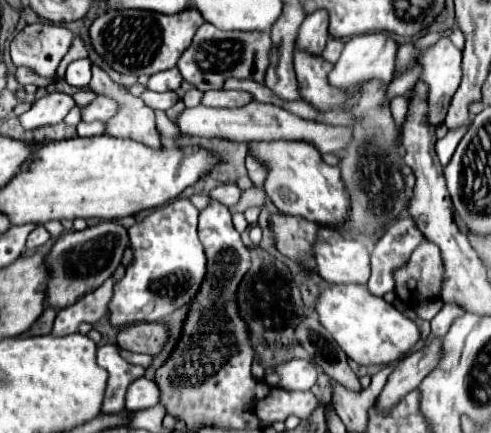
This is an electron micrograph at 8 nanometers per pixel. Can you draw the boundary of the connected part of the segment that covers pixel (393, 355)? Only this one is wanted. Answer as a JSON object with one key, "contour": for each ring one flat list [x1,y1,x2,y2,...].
{"contour":[[336,284,326,288,316,300,316,312,318,320,332,334,338,346,360,366,394,364,420,340,420,328,414,320,360,284]]}

